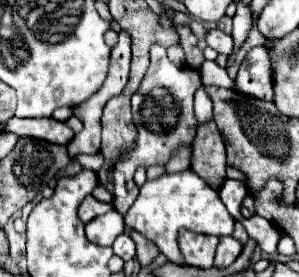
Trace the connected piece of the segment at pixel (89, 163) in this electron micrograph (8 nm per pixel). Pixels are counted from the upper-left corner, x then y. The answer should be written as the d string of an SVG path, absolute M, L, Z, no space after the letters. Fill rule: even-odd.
M93 154L93 156L77 156L77 160L81 162L81 166L87 166L87 168L91 168L91 170L99 170L101 168L101 164L103 164L103 156L99 156L99 154Z

